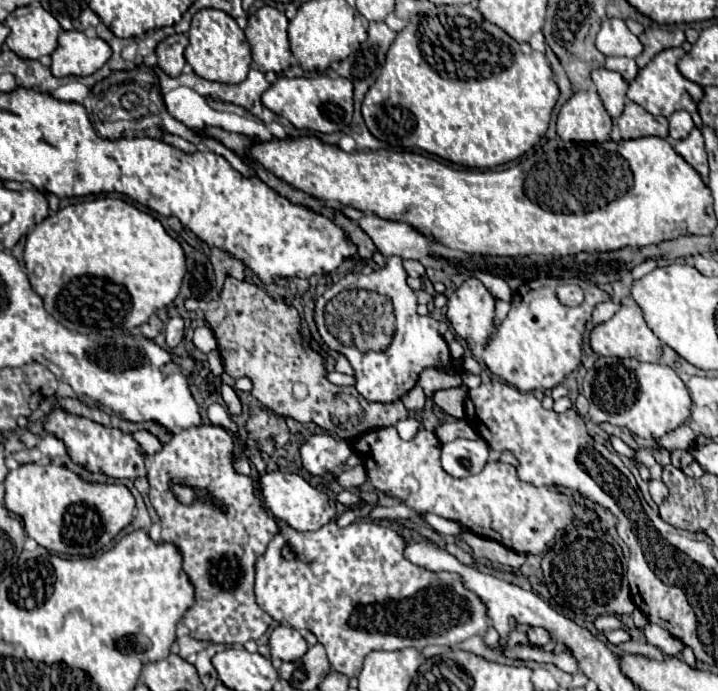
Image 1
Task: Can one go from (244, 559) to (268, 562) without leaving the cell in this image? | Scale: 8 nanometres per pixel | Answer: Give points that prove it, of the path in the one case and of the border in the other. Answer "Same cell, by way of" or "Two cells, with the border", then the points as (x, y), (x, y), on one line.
Two cells, with the border (274, 623), (274, 619), (257, 605), (253, 587), (256, 562), (263, 555), (265, 549), (267, 549), (271, 539), (277, 534), (279, 523)

